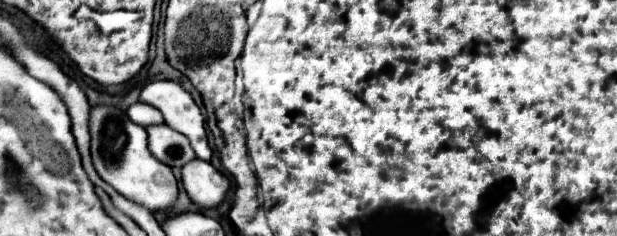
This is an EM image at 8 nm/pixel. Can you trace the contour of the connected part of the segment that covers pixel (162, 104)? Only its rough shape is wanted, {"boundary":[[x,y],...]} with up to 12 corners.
{"boundary":[[150,82],[140,102],[190,140],[200,160],[212,150],[204,116],[178,82]]}

